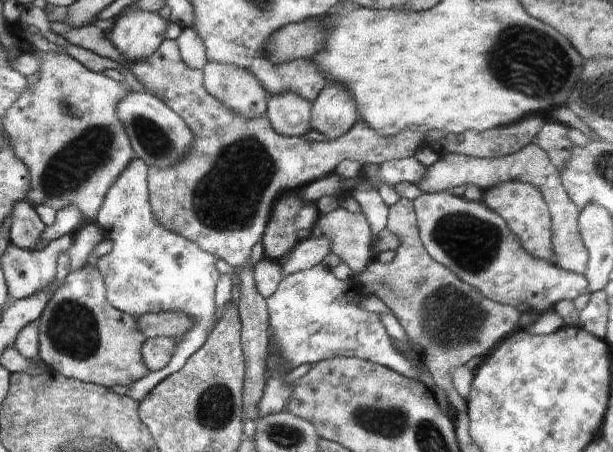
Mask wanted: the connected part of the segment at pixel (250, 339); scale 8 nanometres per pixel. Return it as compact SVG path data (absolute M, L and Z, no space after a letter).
M51 21L49 29L52 36L60 38L62 42L69 43L86 50L91 50L97 55L112 59L125 66L137 78L137 81L145 87L149 94L164 100L174 112L177 112L185 119L188 126L193 131L195 137L195 147L184 161L177 162L175 166L159 168L149 167L148 187L149 199L155 219L165 226L169 231L177 232L188 240L193 240L200 244L205 251L216 255L219 259L226 261L237 271L239 275L239 311L241 323L244 323L244 356L247 364L247 381L244 385L244 414L246 418L254 421L259 419L258 403L267 385L267 359L270 339L272 335L270 315L268 307L265 307L265 299L259 295L255 289L255 281L251 277L251 265L249 255L251 247L262 241L265 233L265 223L269 222L269 211L273 207L275 197L279 197L283 191L293 192L309 185L316 179L323 178L327 174L334 173L335 167L343 159L355 159L362 165L366 163L381 165L389 160L410 158L419 149L429 146L436 151L437 157L445 154L461 154L464 156L478 158L496 158L506 156L523 149L525 146L534 143L540 130L543 129L543 121L539 117L521 118L506 126L497 126L484 132L475 130L465 130L463 133L454 134L439 130L403 130L396 136L384 136L374 130L365 120L359 119L357 123L347 133L339 138L328 142L312 142L303 136L284 136L278 134L265 117L244 118L241 114L236 114L233 110L226 108L218 99L215 99L204 86L204 71L187 66L179 55L179 48L175 40L163 40L161 45L150 55L143 59L132 60L124 56L114 43L109 39L109 32L103 31L103 25L89 24L87 26L73 27L63 24L61 21Z

